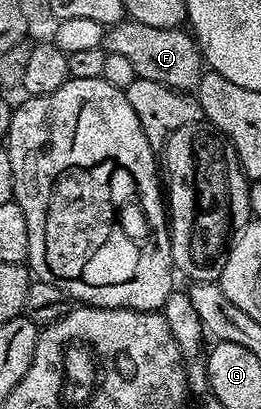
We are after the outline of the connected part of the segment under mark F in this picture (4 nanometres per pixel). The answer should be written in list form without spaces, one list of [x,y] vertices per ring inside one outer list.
[[[123,21],[109,28],[104,47],[107,52],[120,54],[129,60],[137,78],[156,81],[173,91],[193,92],[204,74],[202,53],[193,34],[186,29],[152,29],[152,25]]]

